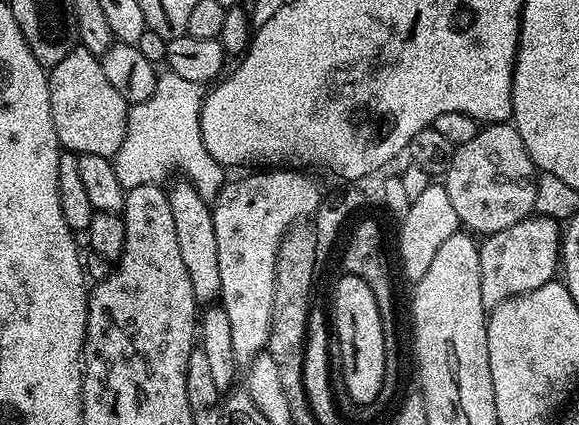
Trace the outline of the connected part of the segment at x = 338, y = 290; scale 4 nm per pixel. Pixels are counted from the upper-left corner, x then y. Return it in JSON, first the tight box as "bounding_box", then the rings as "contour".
{"bounding_box":[331,273,385,408],"contour":[[[342,273],[342,278],[338,280],[333,286],[333,314],[331,310],[331,330],[335,335],[335,354],[341,357],[341,378],[339,374],[339,382],[345,385],[345,394],[354,402],[357,406],[362,406],[362,408],[368,408],[376,397],[379,396],[379,390],[383,388],[384,380],[384,366],[385,366],[385,348],[384,348],[384,330],[383,330],[383,320],[380,318],[379,304],[376,302],[376,297],[371,288],[368,287],[367,281],[360,279],[359,276],[351,275],[349,273]]]}

